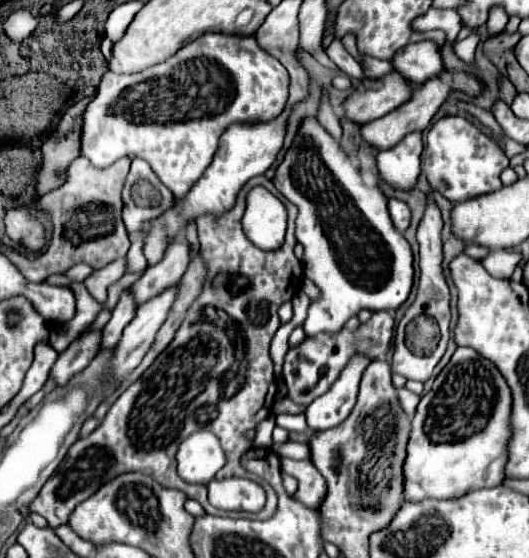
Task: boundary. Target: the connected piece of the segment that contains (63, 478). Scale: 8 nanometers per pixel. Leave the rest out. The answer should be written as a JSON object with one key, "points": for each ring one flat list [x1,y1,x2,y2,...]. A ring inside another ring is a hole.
{"points":[[256,176,240,190,234,208,230,212,226,212,220,220,212,220,210,216,198,218,200,222,196,222,196,226,198,226,198,240,200,240,200,256,202,256,204,266,208,270,208,278,204,280,202,292,186,310,186,318,178,326,174,340,168,344,168,348,154,360,154,364,140,376,140,380,136,380,132,386,126,388,126,392,122,392,118,396,118,400,110,406,110,410,104,416,104,420,100,422,100,426,94,432,90,432,88,436,78,438,68,448,64,462,60,462,58,470,46,480,40,494,30,504,30,510,44,516,52,528,66,524,72,510,80,502,90,498,104,482,110,482,112,478,126,474,126,472,142,472,142,474,154,476,154,480,158,484,162,484,164,488,178,488,178,490,186,492,186,496,198,500,208,514,268,520,276,512,276,492,272,490,272,486,268,482,246,472,240,466,240,456,252,448,250,440,244,438,244,432,254,428,272,410,272,402,276,396,276,380,274,380,274,366,270,360,270,340,274,338,274,334,280,326,278,308,280,308,280,304,292,300,292,296,298,292,302,278,304,278,304,272,302,272,302,262,294,256,296,208,292,204,286,202,288,230,286,230,286,240,280,248,266,252,266,250,260,250,258,246,254,246,244,236,242,226,240,226,240,218,244,212,244,198,254,186,264,186,274,196,278,196,278,190,272,186,272,182,266,176],[200,428,214,432,218,436,224,452,230,454,230,476,250,478,252,482,260,484,266,490,266,506,258,514,216,510,208,502,208,496,206,496,208,490,204,484,188,484,182,478,178,478,176,460,174,460,176,450,186,436,198,432]]}

